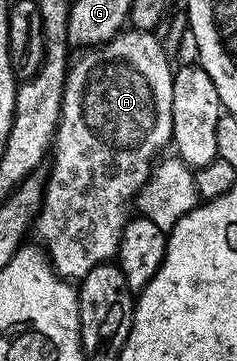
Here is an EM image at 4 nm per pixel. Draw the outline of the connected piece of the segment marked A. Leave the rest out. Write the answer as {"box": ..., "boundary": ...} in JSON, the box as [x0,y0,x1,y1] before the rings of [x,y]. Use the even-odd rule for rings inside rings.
{"box":[34,29,174,281],"boundary":[[[125,29],[120,32],[119,35],[114,36],[113,39],[110,40],[109,43],[103,43],[101,47],[90,47],[79,52],[80,55],[71,60],[68,65],[67,75],[65,77],[64,83],[64,96],[61,99],[61,111],[60,111],[60,119],[58,121],[58,125],[55,131],[54,138],[54,150],[51,152],[50,161],[52,159],[52,177],[50,173],[51,181],[45,182],[44,184],[44,202],[40,206],[39,215],[36,216],[34,222],[34,234],[36,233],[37,237],[41,239],[44,244],[42,244],[43,250],[46,252],[49,260],[50,266],[53,271],[56,272],[57,275],[60,276],[61,279],[66,279],[69,281],[79,281],[86,277],[86,273],[90,273],[90,269],[94,269],[98,266],[99,263],[107,263],[109,260],[113,258],[120,250],[120,238],[122,237],[122,229],[124,228],[124,224],[128,222],[130,218],[130,212],[128,212],[128,207],[130,211],[130,204],[135,200],[136,195],[142,189],[142,185],[147,181],[149,175],[152,174],[152,169],[154,164],[157,162],[158,156],[165,150],[163,149],[168,144],[171,144],[172,141],[172,77],[174,74],[173,64],[168,64],[168,60],[170,60],[170,55],[164,50],[164,44],[161,42],[159,38],[156,37],[152,31],[138,31],[135,29]]]}

